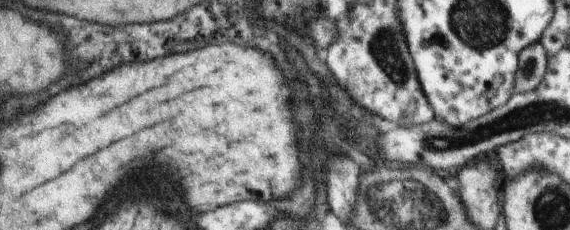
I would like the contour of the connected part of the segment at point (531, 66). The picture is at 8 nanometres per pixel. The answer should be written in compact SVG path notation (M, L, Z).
M537 41L518 53L517 69L513 74L513 95L535 89L545 71L546 53Z

